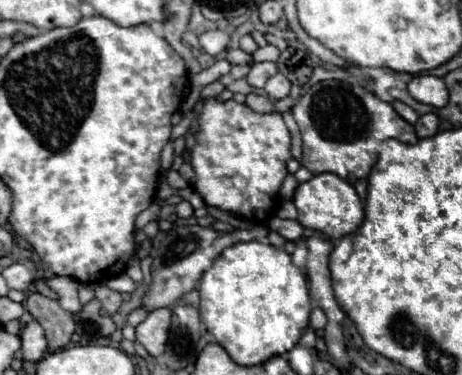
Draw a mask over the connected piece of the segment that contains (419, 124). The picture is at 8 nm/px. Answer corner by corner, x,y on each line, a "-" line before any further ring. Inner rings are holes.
428,113
428,115
422,115
418,121
416,121
416,135
422,139
422,137
432,137
438,133
438,117
434,113

